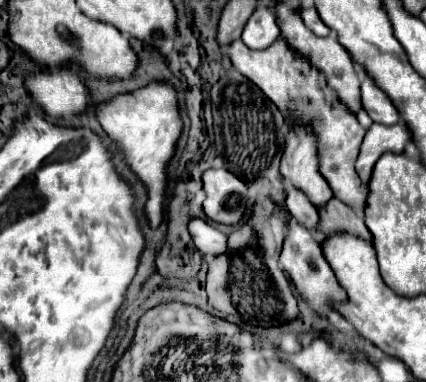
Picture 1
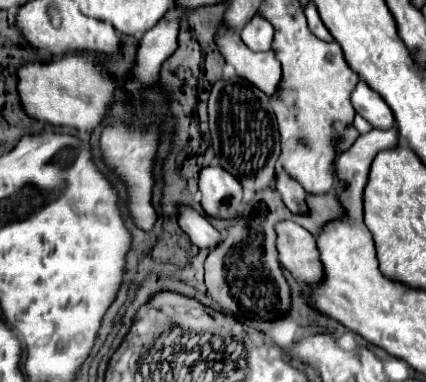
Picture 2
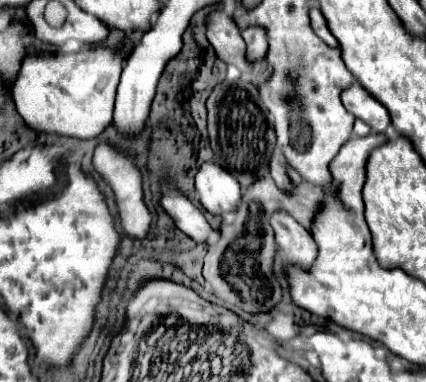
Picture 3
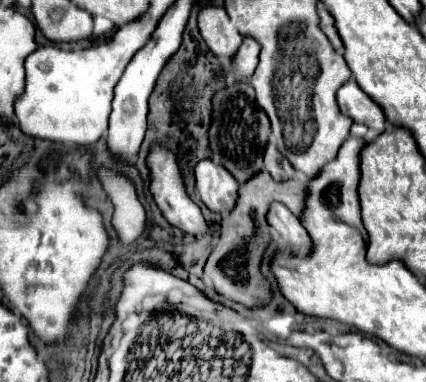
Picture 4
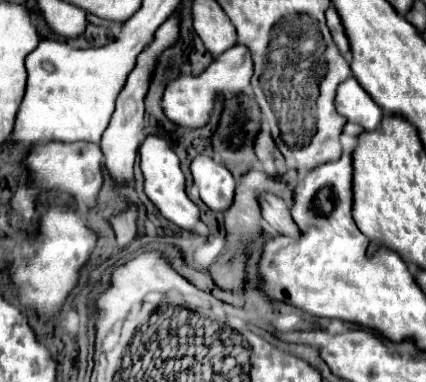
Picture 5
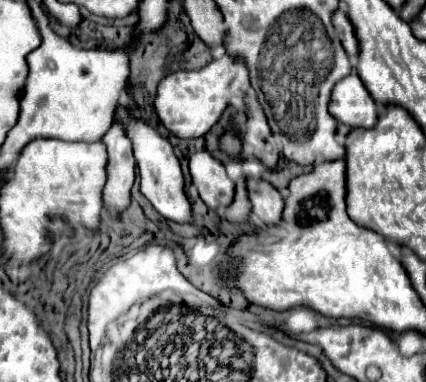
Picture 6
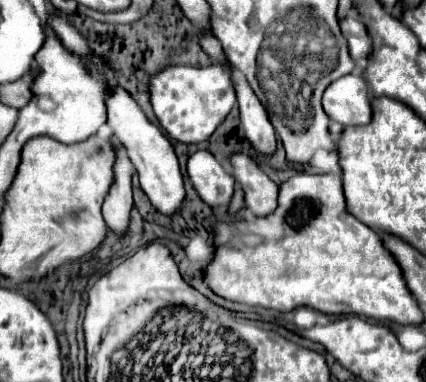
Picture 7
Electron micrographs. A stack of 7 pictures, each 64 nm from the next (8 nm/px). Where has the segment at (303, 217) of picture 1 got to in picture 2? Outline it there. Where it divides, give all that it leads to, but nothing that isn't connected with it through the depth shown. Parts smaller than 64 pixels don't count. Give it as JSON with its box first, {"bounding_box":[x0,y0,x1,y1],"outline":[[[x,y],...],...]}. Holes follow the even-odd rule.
{"bounding_box":[276,172,308,214],"outline":[[[278,172],[278,182],[276,182],[276,190],[280,192],[284,204],[290,208],[290,212],[298,212],[298,214],[308,214],[308,204],[306,204],[306,190],[292,180],[286,172]]]}

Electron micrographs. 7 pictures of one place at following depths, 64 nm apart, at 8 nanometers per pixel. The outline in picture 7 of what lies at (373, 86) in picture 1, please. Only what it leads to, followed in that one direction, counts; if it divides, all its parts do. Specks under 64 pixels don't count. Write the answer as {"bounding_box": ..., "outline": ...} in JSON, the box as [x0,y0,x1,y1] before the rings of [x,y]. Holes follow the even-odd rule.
{"bounding_box":[324,74,372,126],"outline":[[[348,74],[324,92],[324,110],[330,120],[342,126],[364,126],[372,118],[368,86],[362,76]]]}

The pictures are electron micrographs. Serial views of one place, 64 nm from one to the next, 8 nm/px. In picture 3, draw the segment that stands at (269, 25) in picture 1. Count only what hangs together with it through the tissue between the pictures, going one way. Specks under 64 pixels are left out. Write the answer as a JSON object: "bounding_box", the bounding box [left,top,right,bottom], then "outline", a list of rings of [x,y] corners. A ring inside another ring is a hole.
{"bounding_box":[242,26,268,60],"outline":[[[248,26],[242,30],[242,38],[246,42],[248,60],[260,60],[268,52],[268,36],[260,26]]]}

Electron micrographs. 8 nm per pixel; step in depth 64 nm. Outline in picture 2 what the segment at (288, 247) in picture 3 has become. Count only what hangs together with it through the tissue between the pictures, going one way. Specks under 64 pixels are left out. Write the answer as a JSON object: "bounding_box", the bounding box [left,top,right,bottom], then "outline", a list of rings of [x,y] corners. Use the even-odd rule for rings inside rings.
{"bounding_box":[276,222,324,290],"outline":[[[280,222],[276,226],[276,232],[278,232],[278,252],[280,252],[280,264],[300,282],[300,284],[306,284],[308,290],[312,290],[314,286],[318,286],[322,280],[324,280],[324,266],[320,262],[320,252],[316,248],[316,238],[306,230],[302,228],[300,224],[296,222]]]}

